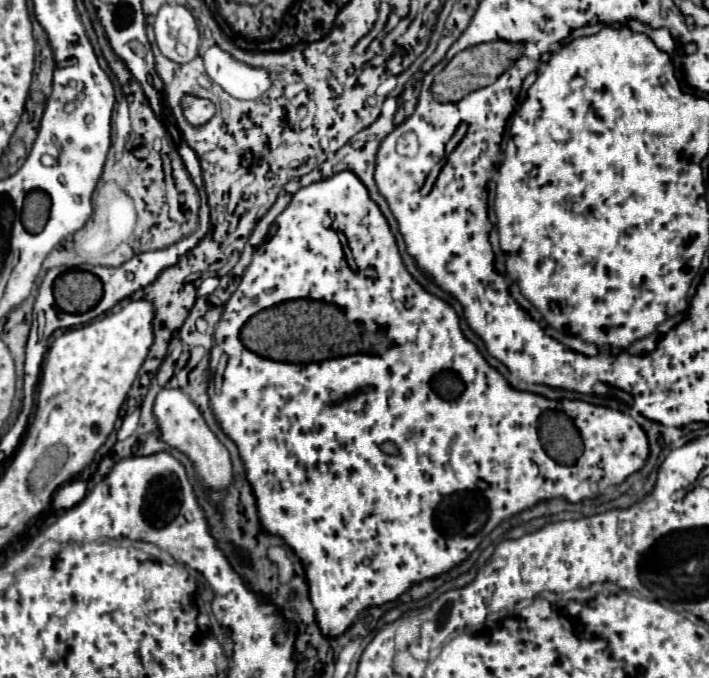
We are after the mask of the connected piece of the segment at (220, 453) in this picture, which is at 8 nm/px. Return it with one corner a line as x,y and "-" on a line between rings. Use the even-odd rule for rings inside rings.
164,388
156,398
154,416
158,420
162,440
168,442
170,446
176,446
184,454
188,454
188,458
192,460
192,464
196,468
196,476
204,482
204,486
210,488
212,500
220,502
224,496
222,490
226,490
226,486
230,484
230,478
232,478
230,454
228,454
226,446
216,438
216,434
208,428
206,420
202,418
200,410
196,408
196,404
184,392

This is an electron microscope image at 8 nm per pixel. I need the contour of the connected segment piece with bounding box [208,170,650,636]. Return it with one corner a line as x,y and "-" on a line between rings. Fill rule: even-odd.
344,170
334,178
298,190
286,210
276,218
276,224
276,234
266,242
262,256
260,248
254,252
252,264
242,276
238,290
226,302
216,326
209,367
222,354
228,356
228,364
222,388
214,390
214,384
210,384
208,394
216,420
242,454
246,478
250,478
254,496
258,498
262,526
270,534
282,534
306,566
306,580
310,582
312,602
318,610
318,626
322,624
326,636
340,636
358,620
364,608
392,602
412,584
444,574
466,560
474,546
478,546
478,524
494,524
494,500
500,502
498,526
504,518
532,508
540,500
566,498
580,502
584,498
596,498
608,486
624,482
644,466
650,448
640,424
620,410
584,400
560,402
562,410
568,406
566,412
580,430
584,444
582,456
566,466
542,450
536,424
542,408
554,408
554,400
550,404
540,394
514,390
462,334
454,308
426,292
412,278
400,258
388,220
354,172
-
324,216
332,218
330,228
324,226
-
338,232
346,234
356,268
346,262
-
298,298
336,304
350,320
360,320
368,328
388,326
388,334
396,346
376,356
354,354
310,364
276,362
248,352
238,338
248,318
282,300
-
440,370
460,372
466,390
458,402
448,402
432,394
430,380
-
384,442
394,442
398,454
384,454
380,450
-
364,558
370,560
368,566
362,566

